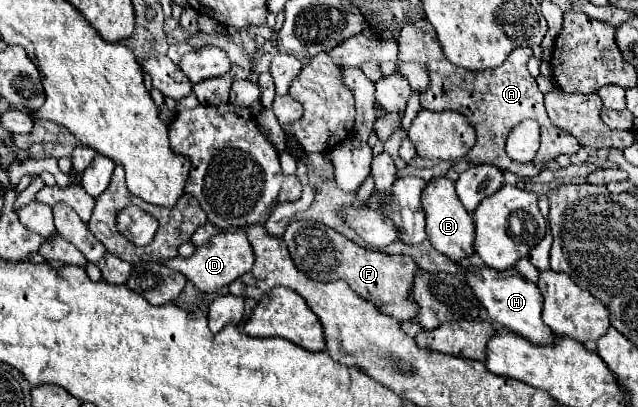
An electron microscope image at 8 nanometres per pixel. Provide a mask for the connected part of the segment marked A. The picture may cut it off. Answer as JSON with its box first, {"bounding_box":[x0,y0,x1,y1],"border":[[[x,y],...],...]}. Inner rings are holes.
{"bounding_box":[399,19,581,177],"border":[[[427,19],[409,23],[399,33],[399,61],[421,61],[427,63],[429,67],[431,85],[421,95],[421,107],[429,111],[449,109],[465,115],[477,133],[477,143],[467,153],[469,163],[491,163],[497,165],[501,171],[511,171],[519,177],[535,177],[557,155],[561,153],[573,155],[581,147],[573,135],[555,127],[547,117],[547,111],[543,109],[543,93],[539,91],[535,79],[527,71],[527,61],[531,55],[533,51],[529,47],[517,47],[517,51],[511,51],[507,61],[493,71],[465,71],[463,67],[457,67],[449,63],[449,59],[445,59],[445,53],[441,51],[441,43],[437,43],[433,25]],[[523,119],[535,119],[539,123],[541,149],[537,151],[537,157],[533,161],[521,165],[507,157],[505,139],[511,127],[521,123]]]}

